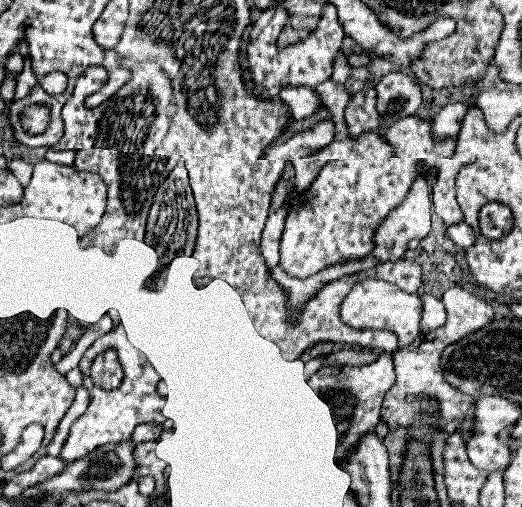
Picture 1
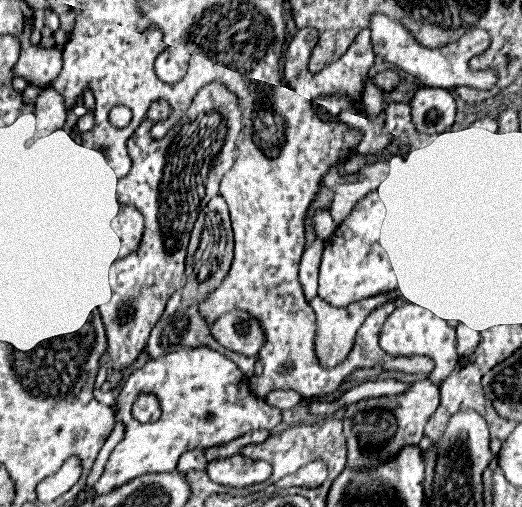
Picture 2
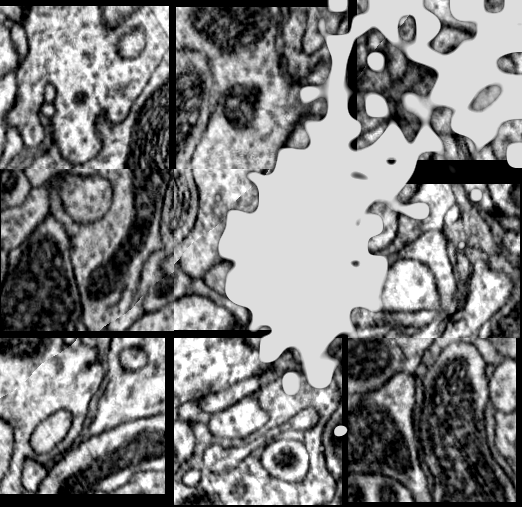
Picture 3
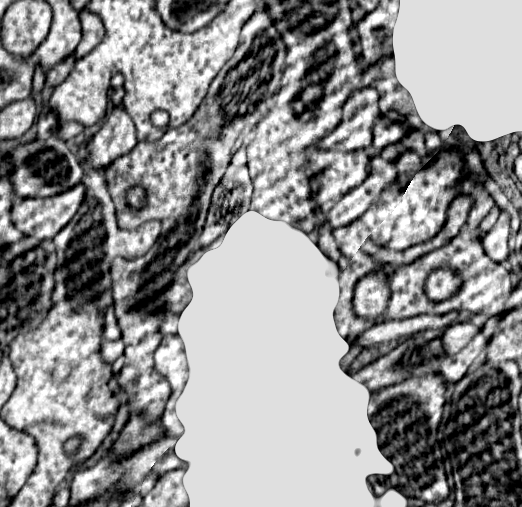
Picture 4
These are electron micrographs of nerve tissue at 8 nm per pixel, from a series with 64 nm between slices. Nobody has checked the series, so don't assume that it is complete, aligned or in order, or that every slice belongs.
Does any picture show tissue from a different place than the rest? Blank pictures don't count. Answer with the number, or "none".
none

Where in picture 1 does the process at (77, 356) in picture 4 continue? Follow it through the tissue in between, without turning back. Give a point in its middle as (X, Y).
(2, 334)

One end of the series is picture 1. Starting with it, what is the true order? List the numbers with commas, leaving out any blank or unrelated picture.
1, 2, 3, 4

